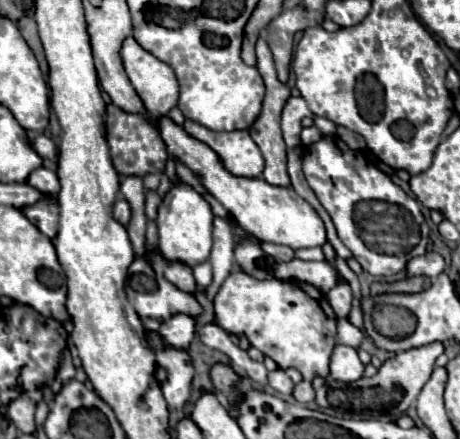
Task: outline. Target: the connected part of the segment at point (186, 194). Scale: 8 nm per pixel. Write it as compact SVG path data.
M182 180L174 182L172 188L162 198L162 204L158 208L158 250L168 260L180 260L188 266L196 266L210 256L212 248L212 223L214 214L210 210L210 204L198 194L192 186L184 184Z

